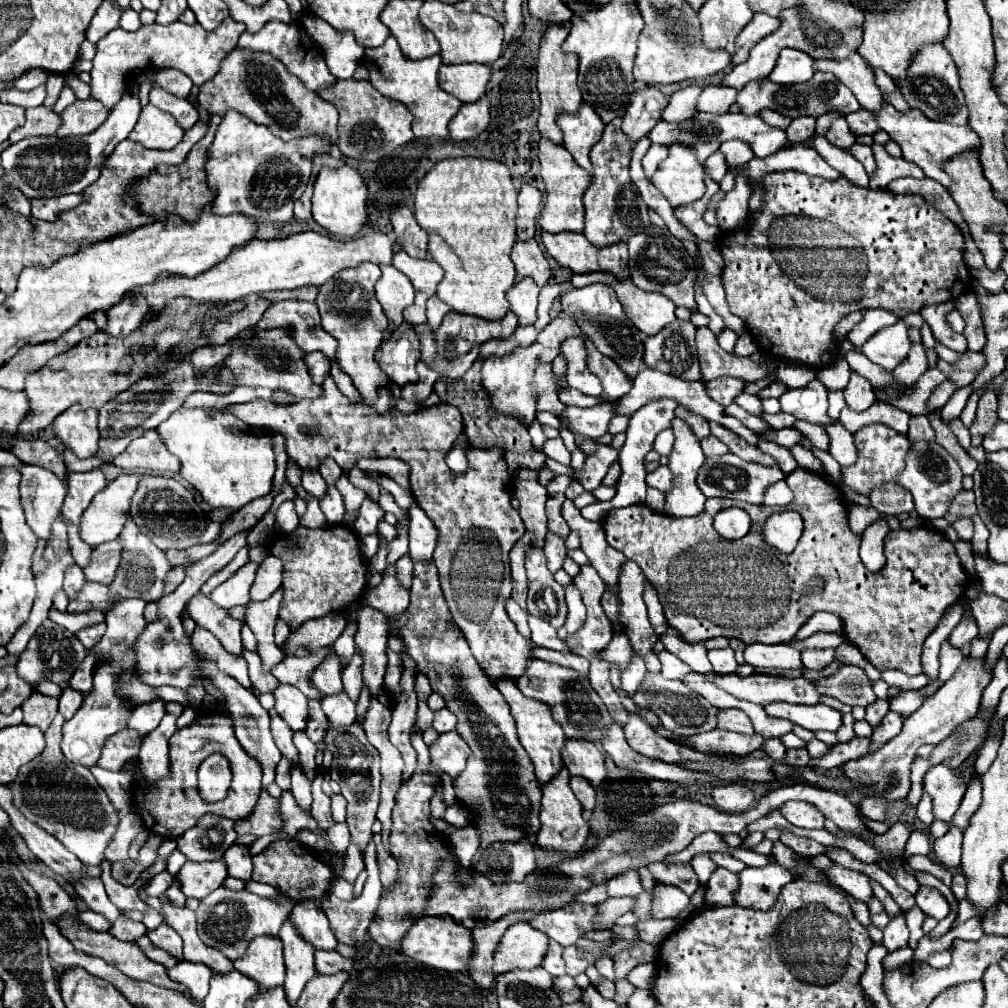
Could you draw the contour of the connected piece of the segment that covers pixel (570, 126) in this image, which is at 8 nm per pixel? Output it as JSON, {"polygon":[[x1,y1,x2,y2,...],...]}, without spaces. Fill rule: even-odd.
{"polygon":[[583,104,579,114,559,114,559,128,563,130,563,146,569,150,573,160,587,170,589,174,593,172,591,162,589,162,589,152,591,148,599,142,605,124,601,118,591,110,591,106]]}

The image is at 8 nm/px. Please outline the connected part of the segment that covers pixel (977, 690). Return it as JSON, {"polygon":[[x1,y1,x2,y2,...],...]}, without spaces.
{"polygon":[[965,658,961,662,961,666,957,668,957,672,953,674,951,680,947,680,935,694,931,694,929,698,925,698,923,706,913,712,905,722,903,722,903,730,901,734,897,734,895,738,891,738,883,748,879,748,873,754,865,754,863,758,851,760,845,766,841,766,843,774,853,778,853,780,861,780,867,782,871,788,875,786,877,792,881,792,883,798,889,800,899,800,905,798,909,788,911,788,911,780,909,780,909,768,911,762,915,758,915,752,919,746,923,744,939,744,943,742,957,724,971,720,981,704,981,692,983,688,989,684,991,680,991,672,985,666,985,660,977,660,971,662,969,658]]}

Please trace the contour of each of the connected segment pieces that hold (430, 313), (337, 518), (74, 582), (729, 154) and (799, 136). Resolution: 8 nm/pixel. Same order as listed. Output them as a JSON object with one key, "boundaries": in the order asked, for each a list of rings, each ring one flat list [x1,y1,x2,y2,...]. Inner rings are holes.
{"boundaries":[[[437,296,429,298,429,300,427,300,427,322,429,322,429,326,431,326,433,330,437,330,439,324,441,324,441,320,443,320,443,316,445,316,449,310,451,310,451,308,449,308,445,302,441,302]],[[329,486,329,488,327,488,327,494,325,494,323,500,319,500,319,504,321,504,321,510,323,510,323,514,325,514,325,518,327,518,327,522,329,522,331,526,343,522,343,512,345,512,345,508,343,508,343,498,341,498,341,494,337,492,335,486]],[[73,566,67,570,65,574,65,584,63,584,63,590,69,598,75,598,79,594,79,590,83,588,85,584,85,576,83,574,73,574]],[[727,140,727,142,723,142,723,146,719,150,723,152,731,174,737,174,741,170,741,166,745,166,753,158,751,148,739,140]],[[799,116,791,121,791,127,786,130,787,139,792,142,801,142,811,137,815,132,816,118]]]}

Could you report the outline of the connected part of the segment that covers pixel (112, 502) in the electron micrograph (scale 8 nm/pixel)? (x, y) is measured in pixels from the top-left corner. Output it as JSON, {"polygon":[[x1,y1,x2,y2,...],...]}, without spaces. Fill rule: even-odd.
{"polygon":[[121,474,105,486,85,510,81,520,81,538,89,546,115,540,131,510,131,498,139,486,139,474]]}

